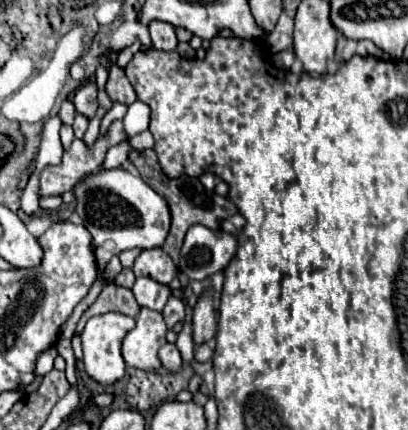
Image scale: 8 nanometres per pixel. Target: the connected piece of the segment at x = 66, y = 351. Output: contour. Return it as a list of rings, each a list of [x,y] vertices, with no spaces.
[[[69,339],[69,343],[59,343],[55,345],[58,354],[65,360],[66,369],[65,375],[70,383],[70,385],[77,385],[77,378],[75,374],[75,356],[71,345],[71,340]]]

